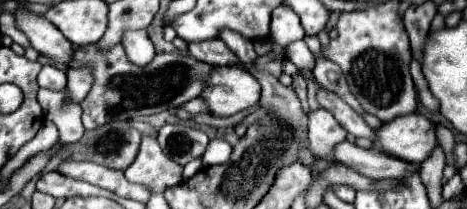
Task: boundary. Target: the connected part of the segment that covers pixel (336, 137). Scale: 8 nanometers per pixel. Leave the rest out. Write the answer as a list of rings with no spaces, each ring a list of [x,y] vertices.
[[[318,109],[308,115],[308,145],[316,159],[332,159],[336,143],[346,139],[346,131],[338,125],[330,111]]]

